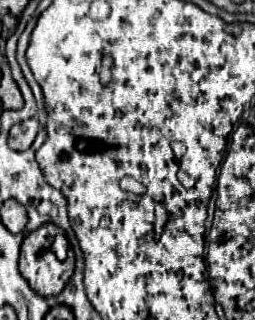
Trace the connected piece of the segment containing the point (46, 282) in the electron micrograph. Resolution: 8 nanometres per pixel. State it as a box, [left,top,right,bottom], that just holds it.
[19,223,75,297]

